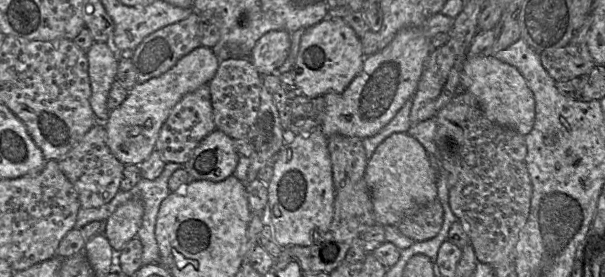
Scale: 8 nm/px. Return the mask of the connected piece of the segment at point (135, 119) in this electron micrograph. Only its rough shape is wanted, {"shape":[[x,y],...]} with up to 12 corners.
{"shape":[[199,46],[137,83],[104,122],[122,164],[155,150],[172,108],[215,76]]}

